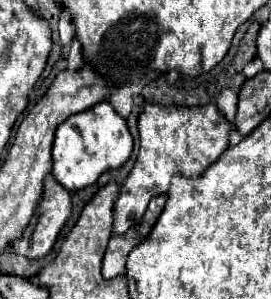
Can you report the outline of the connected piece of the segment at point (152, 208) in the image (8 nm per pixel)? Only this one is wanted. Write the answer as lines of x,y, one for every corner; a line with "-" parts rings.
167,196
153,198
147,206
143,220
135,228
131,228
123,236
115,236
115,238
109,240
109,246
107,246
107,252
105,252
105,258
103,258
103,278
105,280
111,280
115,276
125,274
125,262
127,262
127,256
129,256
129,250
139,246
149,236
159,214
163,212
165,200
167,200

